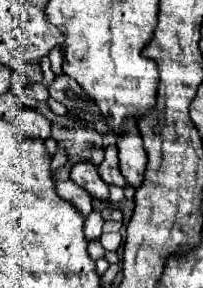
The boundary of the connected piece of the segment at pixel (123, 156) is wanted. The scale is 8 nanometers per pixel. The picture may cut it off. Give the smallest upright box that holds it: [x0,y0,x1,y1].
[117,128,147,188]

